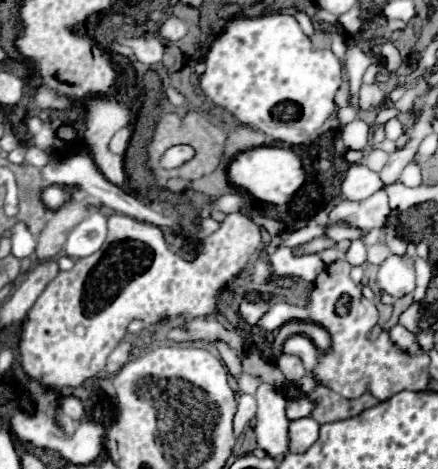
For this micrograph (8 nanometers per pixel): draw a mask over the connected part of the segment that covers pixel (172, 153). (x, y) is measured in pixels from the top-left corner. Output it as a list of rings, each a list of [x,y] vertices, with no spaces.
[[[178,144],[178,146],[168,148],[168,150],[162,154],[160,164],[162,164],[162,168],[178,168],[178,166],[182,166],[184,162],[188,162],[192,156],[194,156],[194,148],[192,148],[192,146],[188,146],[188,144]]]

